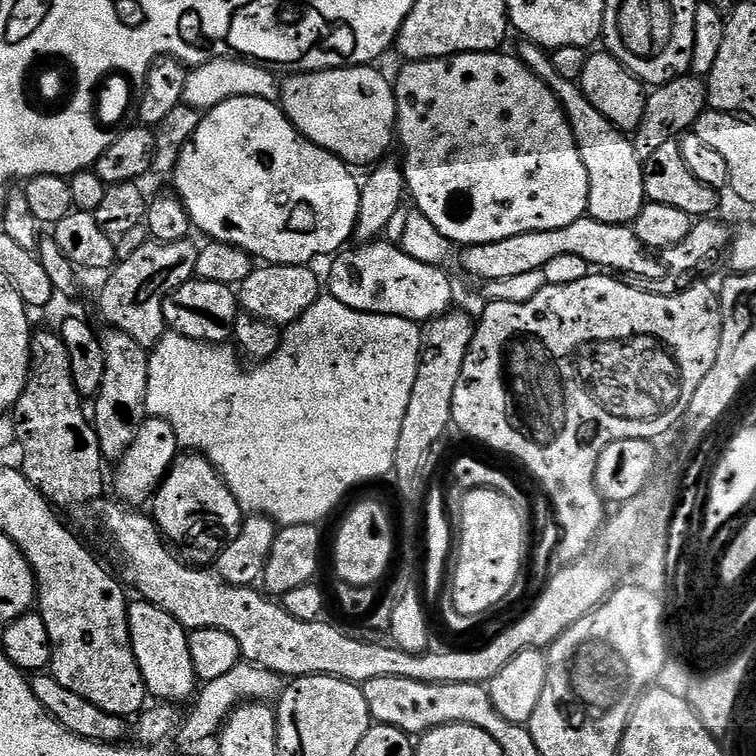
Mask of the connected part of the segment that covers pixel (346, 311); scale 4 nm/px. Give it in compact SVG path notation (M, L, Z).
M330 294L321 295L319 300L314 302L314 306L310 306L310 310L306 310L306 314L302 314L292 324L287 325L283 329L280 345L278 350L271 356L270 359L257 363L252 366L249 372L244 372L242 365L236 361L238 352L235 347L228 344L203 344L197 340L191 340L185 336L180 336L174 331L169 331L158 343L155 348L151 349L148 357L148 381L146 382L146 406L145 413L149 417L165 420L170 422L170 426L176 435L177 445L181 449L191 450L193 453L199 454L215 466L216 471L219 472L220 477L224 479L224 485L230 490L230 494L234 494L236 501L240 503L240 509L245 514L254 516L267 516L268 519L276 521L277 525L283 526L285 524L315 524L319 525L320 520L324 520L336 507L340 504L340 499L347 494L351 488L356 488L359 484L364 484L367 480L376 480L379 476L389 475L394 466L394 450L398 450L398 434L402 434L402 418L406 418L406 406L410 406L410 394L414 390L414 378L418 378L418 366L420 365L420 357L422 355L422 328L417 321L407 320L406 318L398 318L397 316L383 316L382 314L370 314L369 312L359 312L350 306L346 306L342 302L338 302Z

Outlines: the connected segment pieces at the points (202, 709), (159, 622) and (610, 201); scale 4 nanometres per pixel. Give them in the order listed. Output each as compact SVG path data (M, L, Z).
M241 662L234 666L227 674L222 674L222 678L214 678L207 681L195 693L194 703L191 705L192 713L188 717L183 717L182 723L178 728L178 736L181 736L188 744L200 744L203 740L208 740L217 735L223 728L225 720L232 713L232 709L241 702L249 698L259 698L261 701L268 702L279 697L282 691L281 677L277 676L268 668L258 668L251 662Z
M142 599L129 603L128 629L134 658L142 670L149 697L156 702L191 701L197 691L198 681L194 674L194 662L190 662L186 629L169 612Z
M527 42L521 45L518 59L556 96L556 101L563 108L564 116L576 139L578 154L582 158L582 166L586 166L588 179L587 215L598 222L631 225L646 203L644 165L638 158L631 139L620 129L615 128L594 107L577 81L562 78L562 74L554 70L554 62L545 49Z

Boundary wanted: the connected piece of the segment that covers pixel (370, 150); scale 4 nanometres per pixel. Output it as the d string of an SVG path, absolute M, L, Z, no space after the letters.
M376 66L331 68L325 72L297 72L283 81L279 103L302 135L349 166L372 166L394 144L396 94L394 84Z

